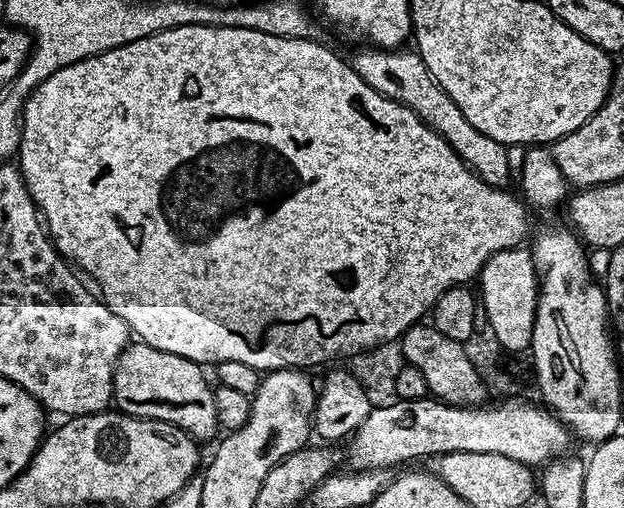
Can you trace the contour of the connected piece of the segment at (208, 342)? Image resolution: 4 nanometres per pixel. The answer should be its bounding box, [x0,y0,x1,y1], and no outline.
[16,23,531,373]

